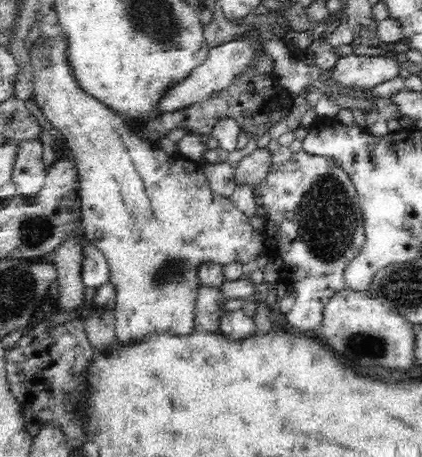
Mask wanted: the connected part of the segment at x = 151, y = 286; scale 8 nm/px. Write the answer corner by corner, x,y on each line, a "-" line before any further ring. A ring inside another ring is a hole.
58,26
52,29
57,29
57,36
47,40
47,46
45,48
38,48
38,46
32,46
29,49
29,54
32,54
34,60
30,61
33,69
33,90
32,98
38,107
43,110
43,116
57,128
63,136
63,140
66,140
66,147
73,152
73,160
76,162
77,167
77,196
81,203
81,216
82,223
85,225
85,238
99,251
102,252
102,256
107,260
108,268
110,271
110,282
113,284
115,291
117,291
116,306
114,307
114,317
116,320
116,338
118,346
133,346
142,340
144,337
151,337
153,335
163,335
169,333
175,337
185,337
192,334
194,331
194,308
196,307
196,301
199,296
200,276
198,271
202,265
205,264
219,264
226,266
232,262
240,262
244,266
254,265
257,257
265,251
269,251
267,245
267,239
263,236
262,230
254,230
247,218
234,204
230,198
225,196
216,195
209,186
207,177
203,172
203,164
200,161
192,161
189,158
185,158
179,152
175,155
169,155
165,153
159,144
151,143
147,139
141,139
129,126
127,125
127,119
123,121
122,115
117,115
112,110
108,110
103,104
98,102
96,98
84,94
80,90
80,86
73,79
72,72
69,71
69,63
66,60
66,39
64,34
58,28

